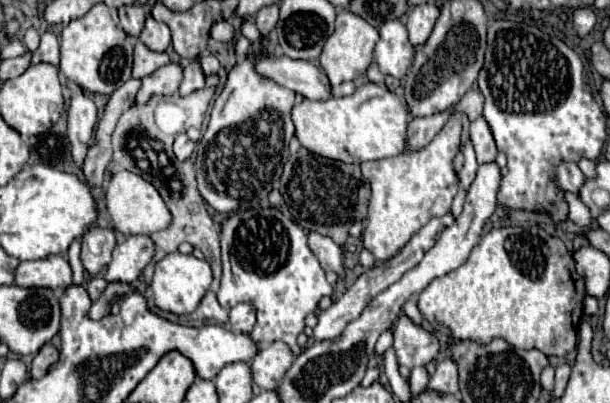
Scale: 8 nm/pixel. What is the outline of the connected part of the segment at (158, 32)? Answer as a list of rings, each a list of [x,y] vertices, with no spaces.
[[[147,17],[145,21],[145,27],[139,35],[139,41],[145,43],[149,49],[153,51],[165,51],[167,45],[171,43],[171,33],[169,33],[169,27],[165,23],[159,23],[155,21],[153,17]]]

